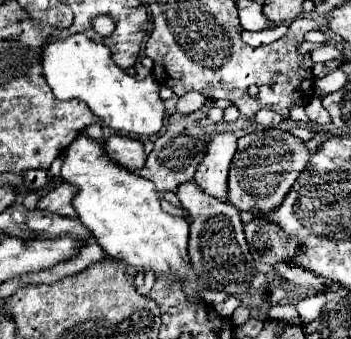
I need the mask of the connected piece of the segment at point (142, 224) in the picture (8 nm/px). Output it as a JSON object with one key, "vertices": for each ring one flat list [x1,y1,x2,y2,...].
{"vertices":[[83,133,63,151,61,161,63,181,77,187,77,195,71,203,79,221,93,233,95,241,109,257,115,257,137,271,173,273,179,281,195,275,191,273,187,257,189,225,183,217,167,215,161,209,159,195,151,181,117,165,99,141]]}

